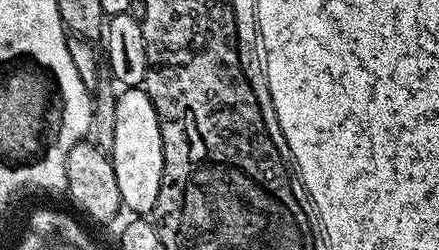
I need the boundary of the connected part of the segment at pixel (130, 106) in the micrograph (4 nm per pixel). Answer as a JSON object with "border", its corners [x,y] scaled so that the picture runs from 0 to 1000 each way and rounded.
{"border":[[[282,352],[271,364],[267,400],[264,400],[264,444],[260,448],[260,480],[264,492],[260,496],[260,592],[251,608],[251,628],[255,640],[255,668],[260,672],[260,704],[269,704],[269,768],[278,768],[278,800],[282,804],[282,824],[289,828],[289,836],[301,836],[303,844],[298,848],[303,860],[310,864],[337,864],[349,852],[355,836],[355,804],[360,800],[360,752],[369,736],[369,672],[374,668],[374,628],[369,624],[369,544],[364,540],[364,500],[360,496],[360,464],[351,448],[351,416],[342,400],[342,384],[328,364],[323,352]]]}

